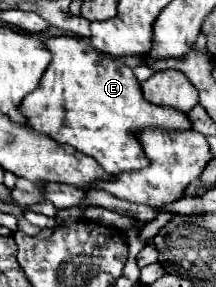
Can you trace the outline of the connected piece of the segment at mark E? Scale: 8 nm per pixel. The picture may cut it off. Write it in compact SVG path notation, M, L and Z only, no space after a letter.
M68 36L50 38L46 46L52 52L52 62L40 86L20 104L20 112L28 118L30 128L62 144L72 144L86 156L92 156L106 172L122 174L148 166L148 158L136 138L136 132L142 128L160 128L168 132L192 128L186 114L146 102L140 92L140 82L122 60L102 56L88 42Z

